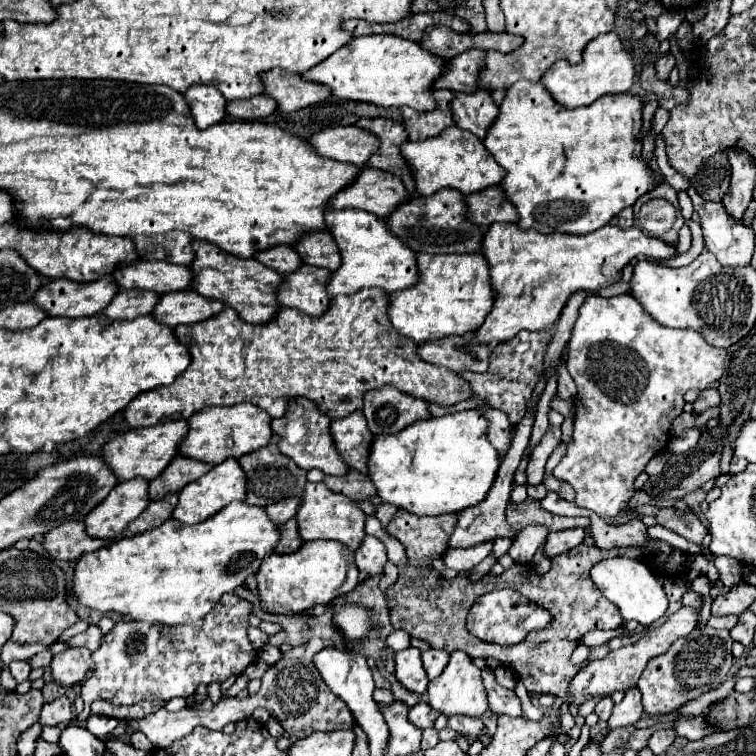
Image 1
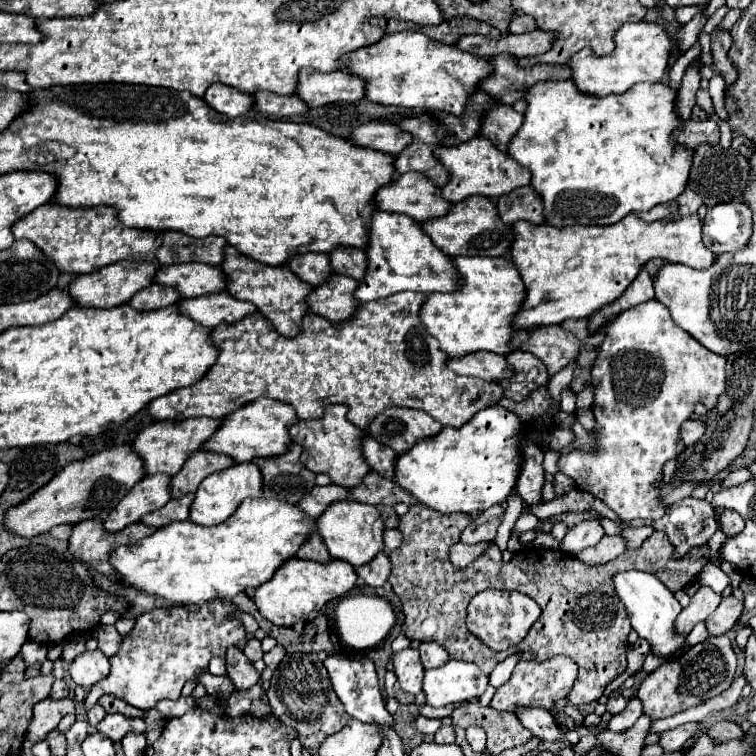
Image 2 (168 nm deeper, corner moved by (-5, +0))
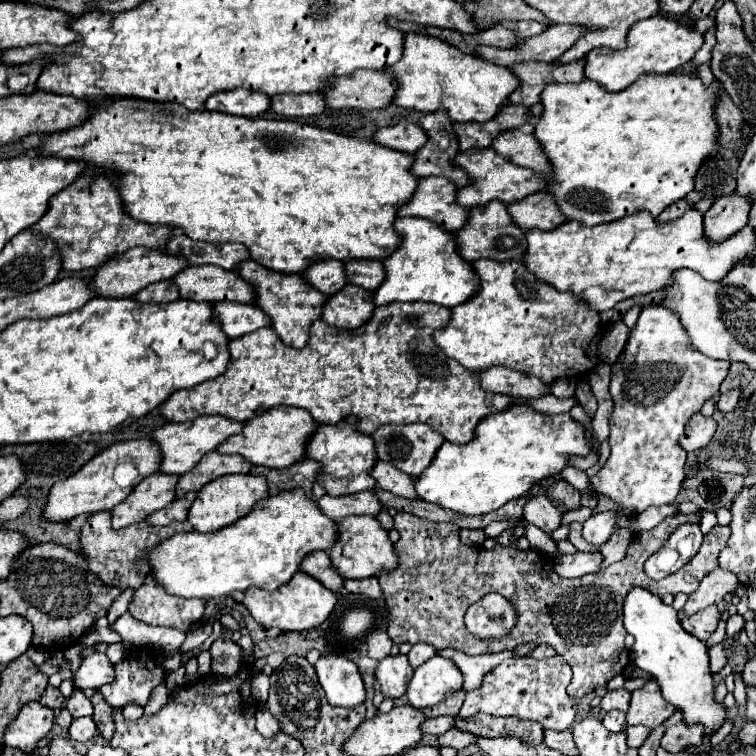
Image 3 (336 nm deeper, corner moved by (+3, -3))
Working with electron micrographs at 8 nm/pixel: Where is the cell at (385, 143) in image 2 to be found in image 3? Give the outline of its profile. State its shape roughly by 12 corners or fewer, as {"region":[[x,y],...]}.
{"region":[[417,124],[379,128],[373,142],[413,154],[427,142]]}

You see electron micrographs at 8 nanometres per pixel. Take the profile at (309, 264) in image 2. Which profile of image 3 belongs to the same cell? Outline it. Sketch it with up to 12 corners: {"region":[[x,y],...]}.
{"region":[[343,262],[313,264],[303,278],[325,296],[347,284]]}

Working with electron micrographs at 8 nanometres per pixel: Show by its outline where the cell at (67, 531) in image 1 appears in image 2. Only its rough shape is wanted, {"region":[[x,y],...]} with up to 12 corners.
{"region":[[103,519],[77,523],[69,551],[117,579],[111,553],[155,533],[133,523],[109,533]]}

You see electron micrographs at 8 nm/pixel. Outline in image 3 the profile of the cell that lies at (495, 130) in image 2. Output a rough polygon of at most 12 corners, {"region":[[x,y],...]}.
{"region":[[533,122],[499,132],[491,148],[543,176],[549,162],[533,138]]}

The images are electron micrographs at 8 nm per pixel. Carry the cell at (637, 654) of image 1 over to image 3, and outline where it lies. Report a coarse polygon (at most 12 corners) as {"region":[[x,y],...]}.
{"region":[[709,572],[689,596],[683,614],[719,604],[739,586],[733,572]]}

